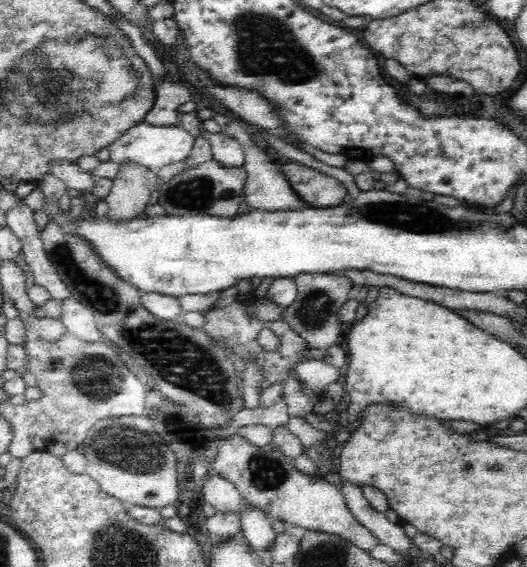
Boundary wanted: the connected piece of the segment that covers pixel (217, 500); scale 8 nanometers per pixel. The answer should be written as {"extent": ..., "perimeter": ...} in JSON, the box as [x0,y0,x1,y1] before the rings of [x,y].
{"extent":[199,472,241,511],"perimeter":[[[208,472],[202,484],[199,485],[200,492],[206,503],[211,504],[217,511],[234,510],[240,504],[241,494],[229,480],[220,476],[217,472]]]}

